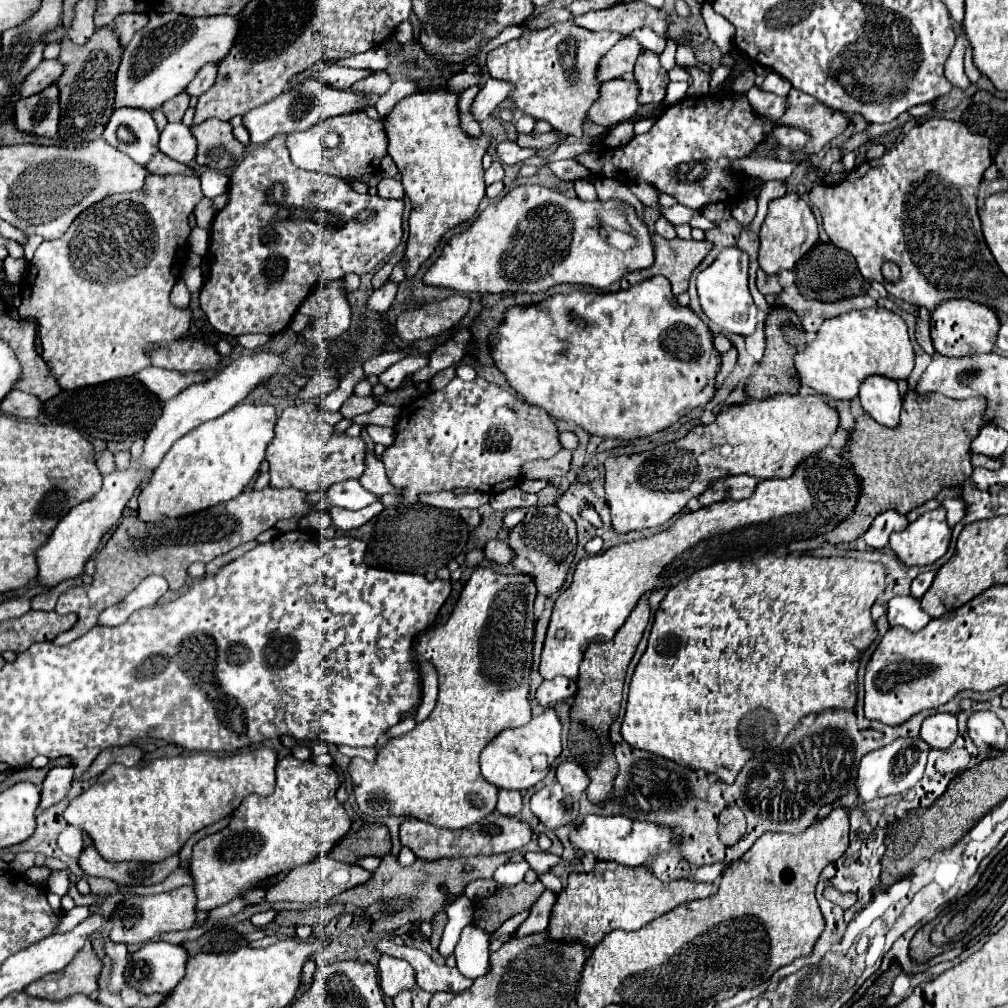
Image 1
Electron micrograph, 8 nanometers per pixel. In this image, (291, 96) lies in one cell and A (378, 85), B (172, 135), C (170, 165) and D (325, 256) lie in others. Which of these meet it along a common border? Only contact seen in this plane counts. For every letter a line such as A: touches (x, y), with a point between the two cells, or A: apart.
A: touches (363, 93)
B: apart
C: apart
D: touches (269, 140)

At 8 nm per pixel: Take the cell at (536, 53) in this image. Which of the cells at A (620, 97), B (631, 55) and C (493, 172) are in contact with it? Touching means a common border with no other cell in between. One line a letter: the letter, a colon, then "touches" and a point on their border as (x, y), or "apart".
A: touches (596, 101)
B: touches (601, 58)
C: apart

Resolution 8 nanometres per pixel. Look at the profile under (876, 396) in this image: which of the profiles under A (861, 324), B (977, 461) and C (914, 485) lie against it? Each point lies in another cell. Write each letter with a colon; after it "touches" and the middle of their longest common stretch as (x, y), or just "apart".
A: touches (874, 375)
B: apart
C: touches (887, 426)

